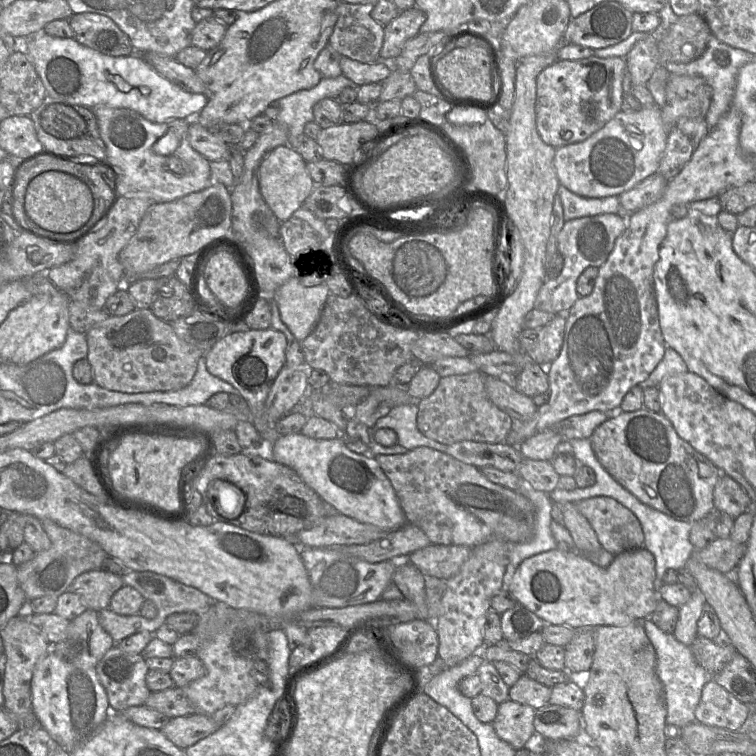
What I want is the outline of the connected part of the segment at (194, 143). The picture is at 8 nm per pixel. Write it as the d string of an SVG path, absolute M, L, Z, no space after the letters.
M191 122L189 124L188 140L192 148L209 162L228 161L229 151L232 147L198 122Z

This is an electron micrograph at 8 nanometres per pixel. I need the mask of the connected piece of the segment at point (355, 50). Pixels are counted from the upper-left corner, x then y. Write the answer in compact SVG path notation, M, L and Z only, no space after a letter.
M339 3L337 22L329 38L329 45L341 56L346 56L361 63L374 63L380 59L380 50L384 42L385 26L374 20L371 13L374 5Z

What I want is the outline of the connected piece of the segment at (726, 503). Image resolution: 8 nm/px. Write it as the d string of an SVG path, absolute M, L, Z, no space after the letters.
M727 474L720 475L714 488L715 510L723 511L734 519L747 511L750 497L735 479Z

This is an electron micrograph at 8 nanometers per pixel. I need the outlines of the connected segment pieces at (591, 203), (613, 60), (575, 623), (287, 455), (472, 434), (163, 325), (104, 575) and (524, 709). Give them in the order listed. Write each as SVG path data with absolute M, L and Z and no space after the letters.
M562 185L559 186L557 195L563 205L565 221L606 213L622 214L619 196L587 198L571 192Z
M592 56L579 60L557 60L537 77L536 127L542 140L554 147L589 138L622 108L626 62L622 57Z
M645 547L615 555L612 563L607 567L596 565L577 551L557 548L525 559L517 568L508 591L545 624L563 625L574 629L626 626L633 621L649 619L657 608L659 595L654 588L655 566L654 555Z
M301 433L280 435L268 456L294 470L305 484L339 513L361 523L392 532L408 524L391 482L376 461L376 456L349 450L340 437L313 439Z
M481 371L441 377L435 391L418 402L417 427L432 440L450 445L460 441L504 443L513 427L513 419L493 404L484 387Z
M134 309L132 312L124 316L110 316L105 321L93 326L86 333L88 354L86 359L90 363L93 371L93 382L97 385L111 391L123 392L123 393L142 393L153 391L176 391L186 387L193 379L196 370L198 360L201 356L204 356L204 351L199 348L183 341L174 332L170 323L167 323L157 318L150 309Z
M99 569L77 576L69 590L76 593L87 608L100 612L109 608L112 596L123 585L122 576Z
M511 699L499 704L492 725L499 738L516 750L522 749L535 736L534 716L536 709Z

